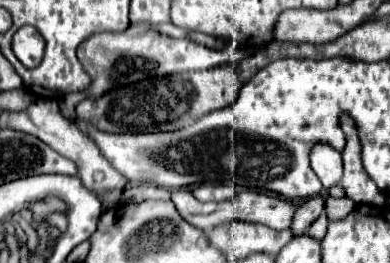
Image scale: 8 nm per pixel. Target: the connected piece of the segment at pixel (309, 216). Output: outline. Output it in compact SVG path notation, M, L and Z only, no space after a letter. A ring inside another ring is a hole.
M323 197L305 199L305 201L299 205L297 213L295 213L295 219L293 219L293 225L291 225L293 233L295 233L295 235L303 235L305 229L307 229L323 211L325 211L325 199L323 199Z

